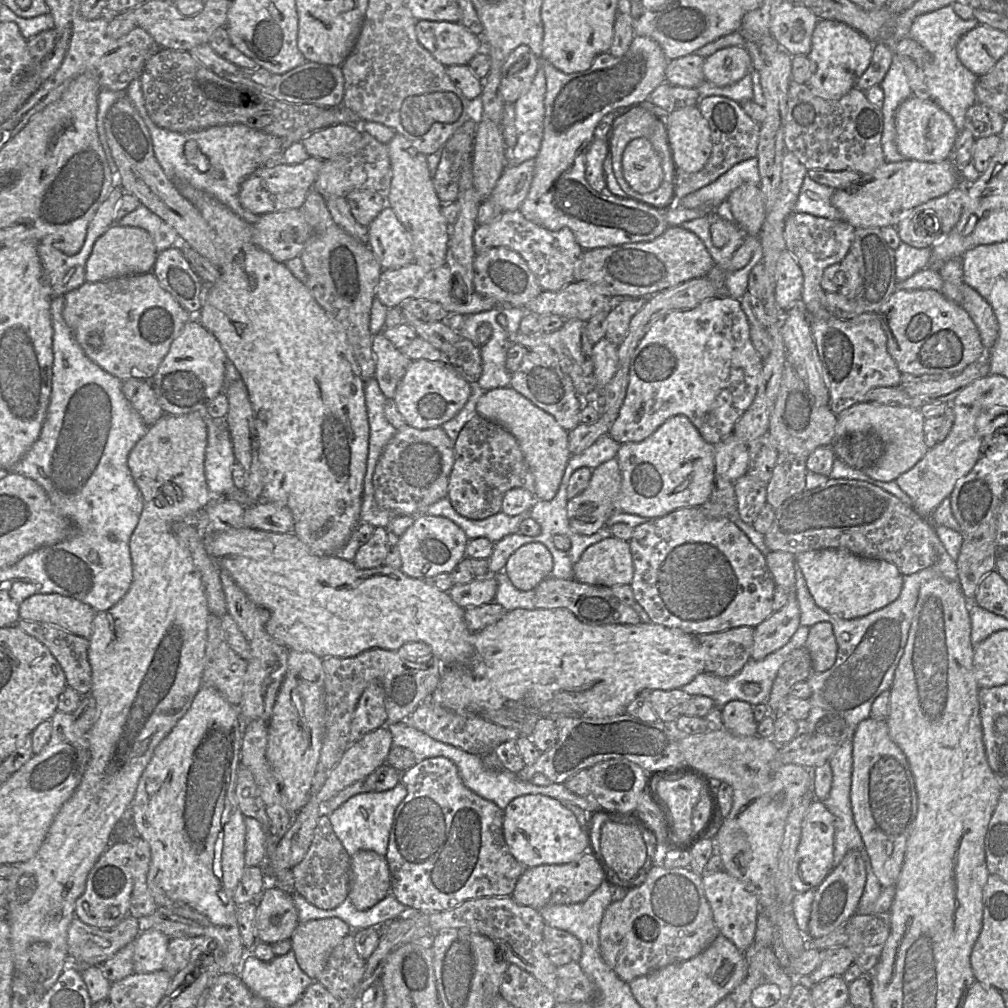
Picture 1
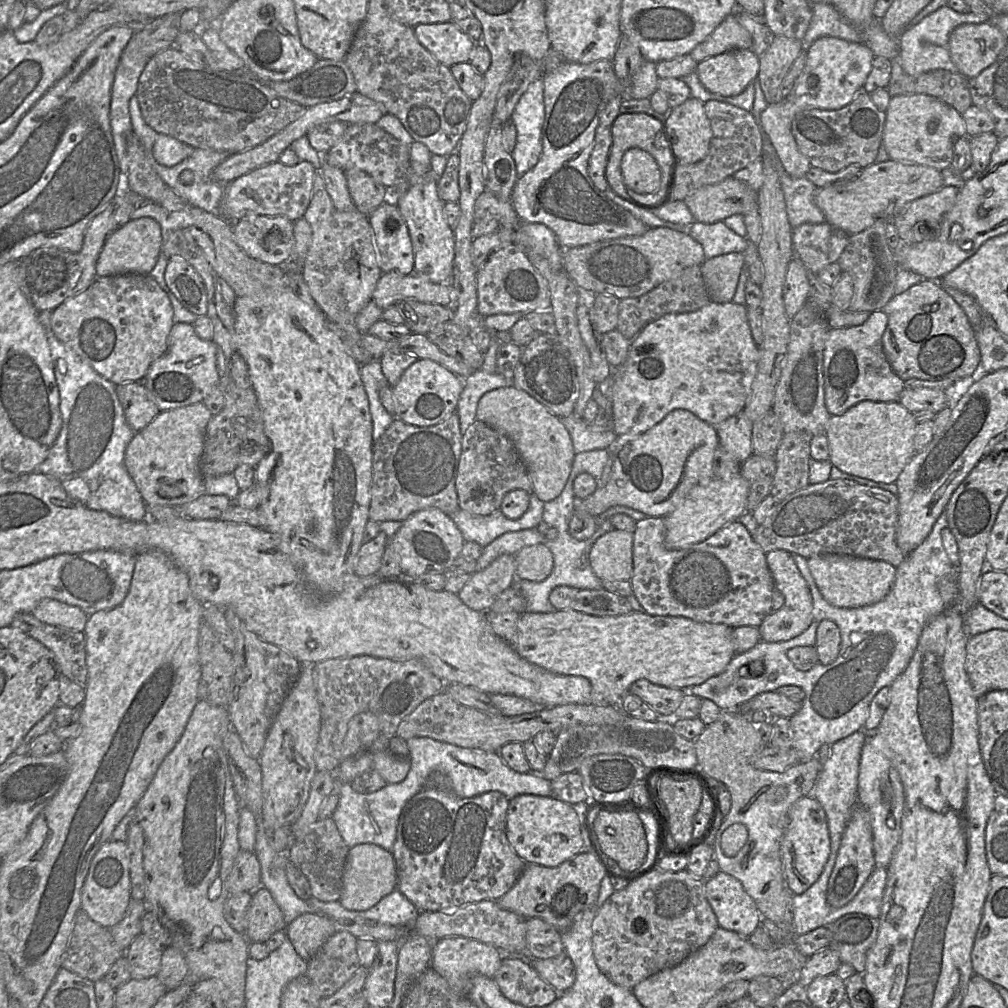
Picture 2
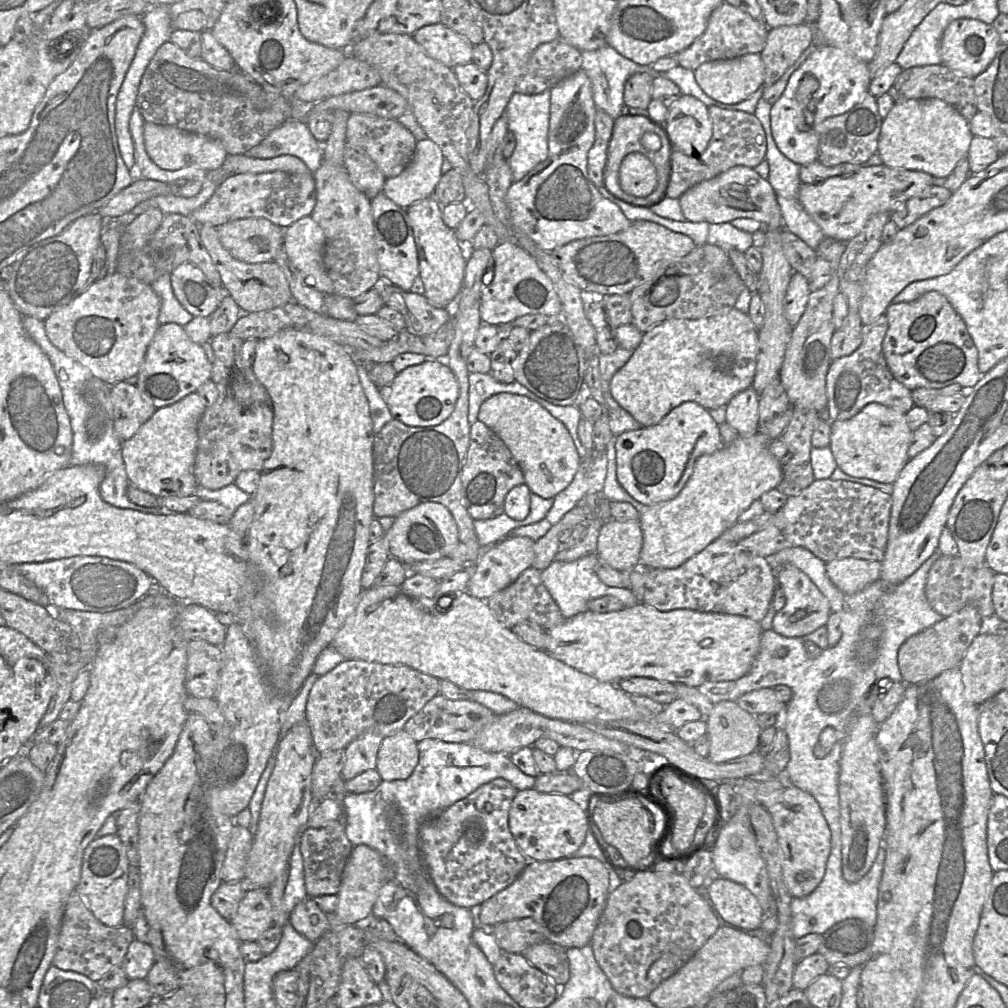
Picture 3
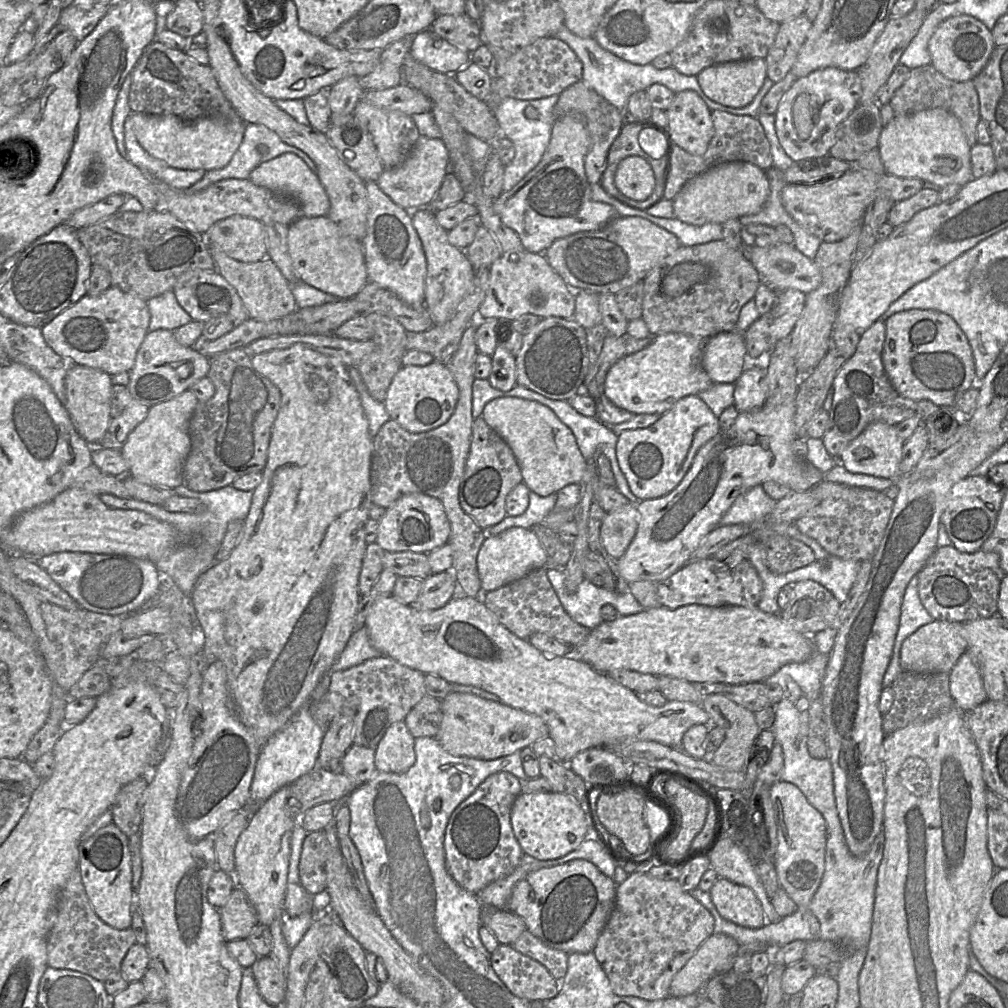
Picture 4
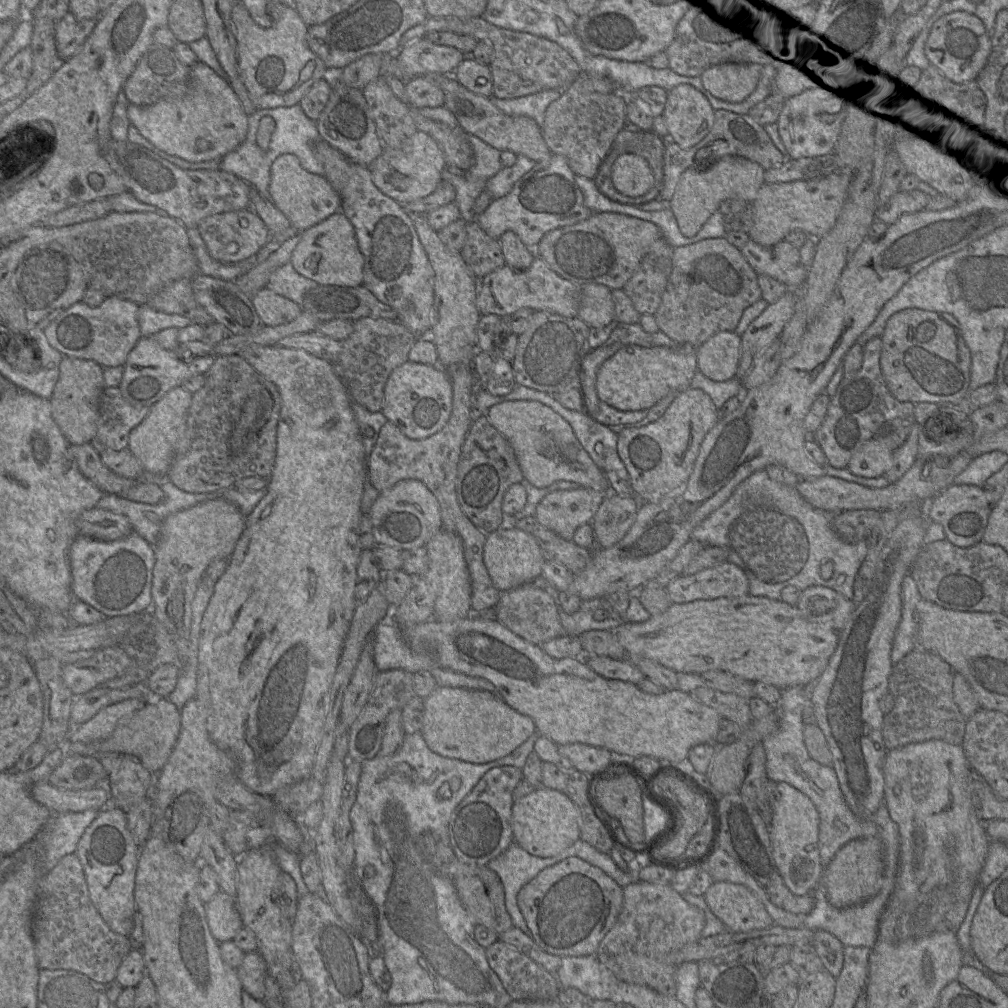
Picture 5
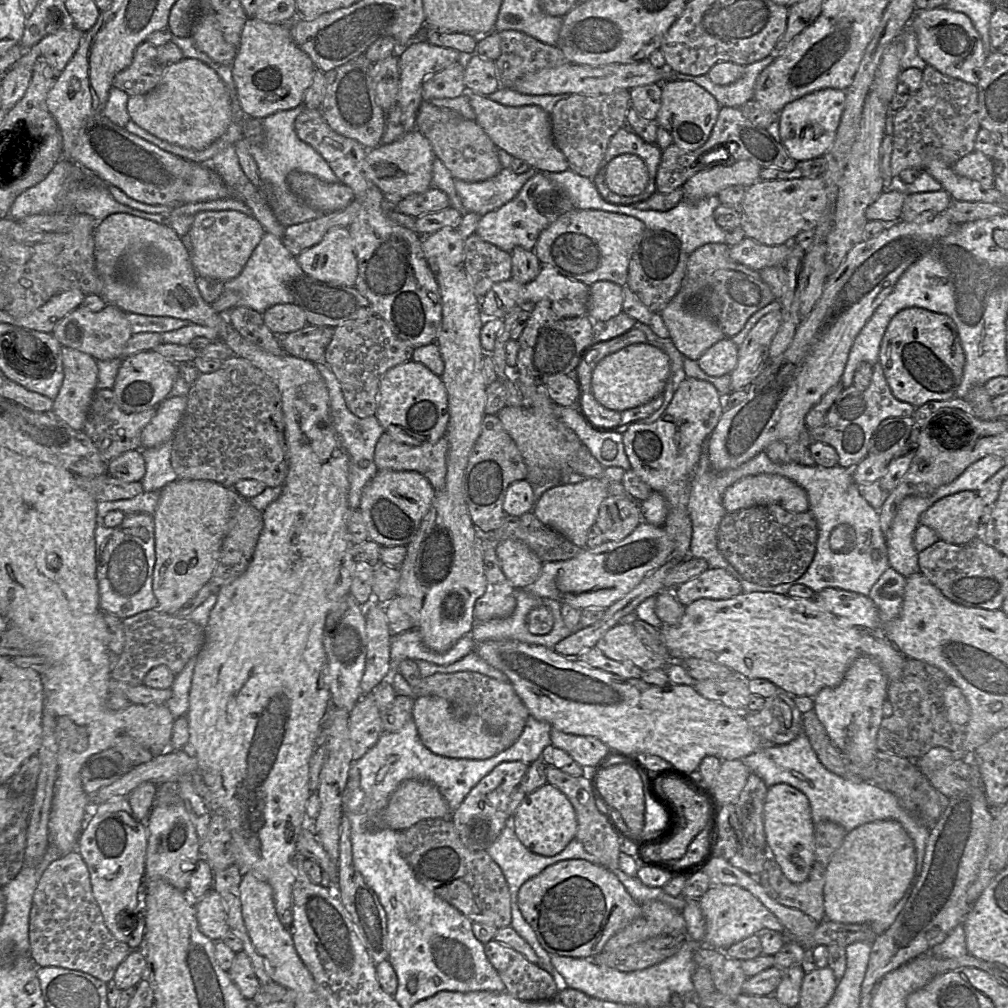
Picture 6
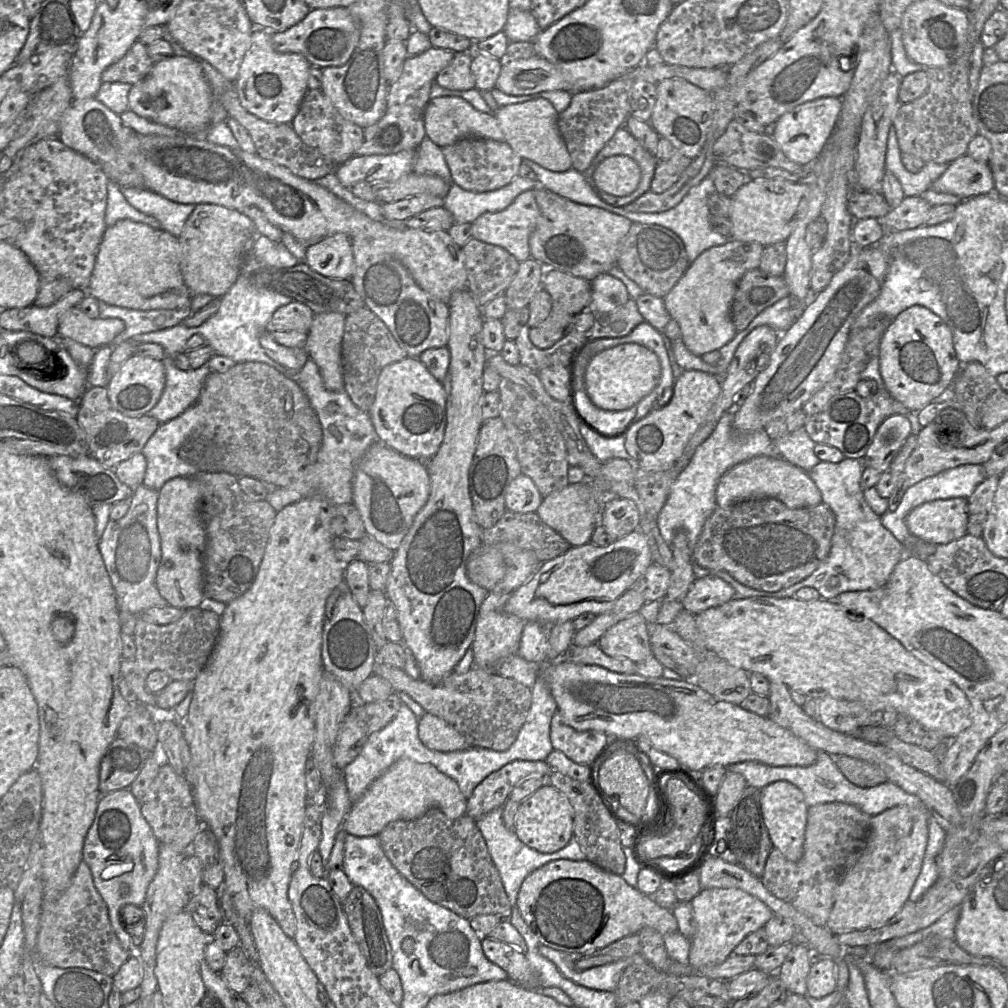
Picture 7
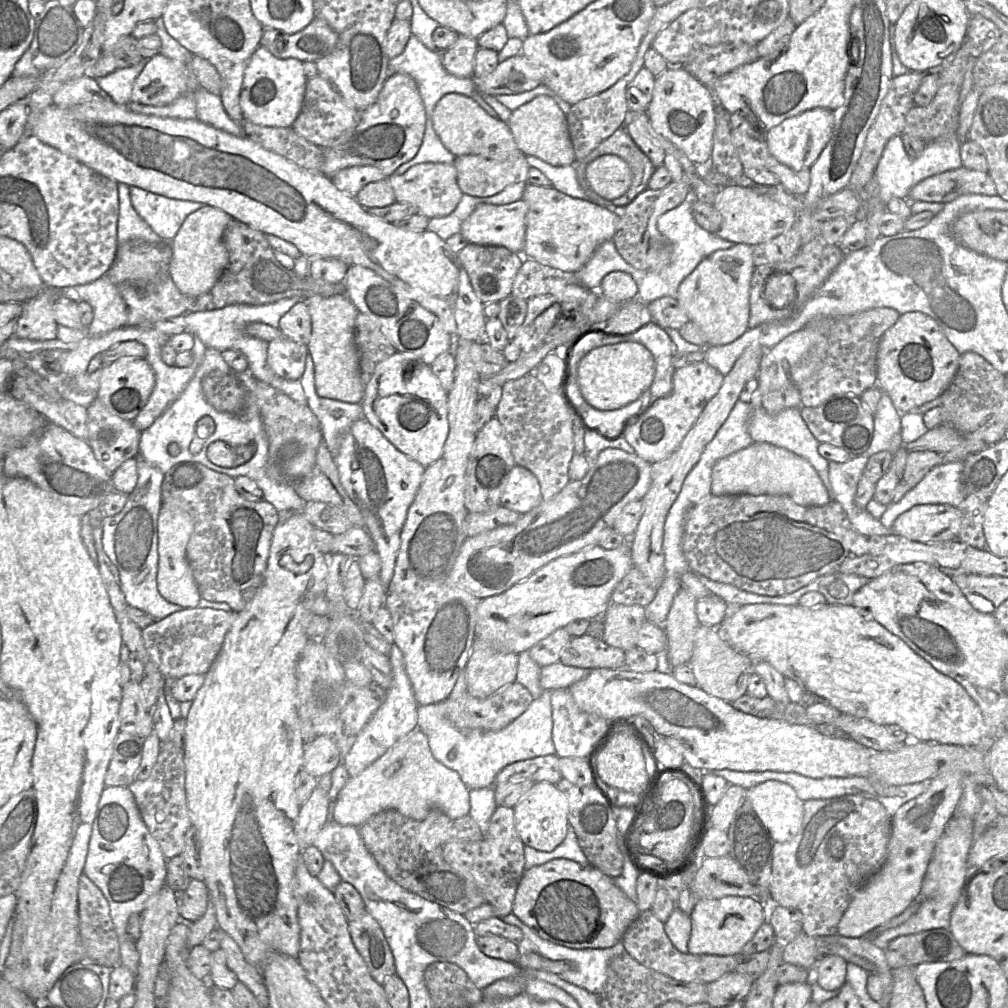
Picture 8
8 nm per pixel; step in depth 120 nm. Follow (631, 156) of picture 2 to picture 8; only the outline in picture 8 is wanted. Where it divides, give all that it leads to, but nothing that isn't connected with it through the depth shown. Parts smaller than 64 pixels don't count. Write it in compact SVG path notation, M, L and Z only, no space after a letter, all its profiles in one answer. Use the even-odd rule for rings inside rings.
M614 154L601 155L590 162L585 175L592 190L609 201L622 196L632 181L628 164Z

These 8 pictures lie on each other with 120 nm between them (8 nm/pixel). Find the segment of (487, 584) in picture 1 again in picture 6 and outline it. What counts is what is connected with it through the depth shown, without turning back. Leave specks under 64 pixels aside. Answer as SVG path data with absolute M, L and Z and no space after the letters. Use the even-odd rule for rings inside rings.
M507 539L496 543L502 572L515 589L528 589L539 577L542 561L524 543Z

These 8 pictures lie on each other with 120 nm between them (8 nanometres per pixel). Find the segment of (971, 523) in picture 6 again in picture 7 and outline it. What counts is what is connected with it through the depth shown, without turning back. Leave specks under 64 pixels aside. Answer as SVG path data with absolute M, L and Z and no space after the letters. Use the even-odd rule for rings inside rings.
M967 498L938 499L923 503L905 518L916 540L934 545L947 544L967 534Z

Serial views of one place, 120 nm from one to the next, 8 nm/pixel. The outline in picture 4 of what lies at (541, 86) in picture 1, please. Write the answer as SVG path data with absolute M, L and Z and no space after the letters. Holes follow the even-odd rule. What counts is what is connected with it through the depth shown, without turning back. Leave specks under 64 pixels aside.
M557 95L532 100L520 100L507 97L499 99L492 108L498 121L501 135L508 138L515 147L515 156L504 169L503 191L512 189L542 159L551 138L552 126L555 121L554 106L557 100ZM528 106L532 106L538 110L538 119L528 119L525 116L524 111Z

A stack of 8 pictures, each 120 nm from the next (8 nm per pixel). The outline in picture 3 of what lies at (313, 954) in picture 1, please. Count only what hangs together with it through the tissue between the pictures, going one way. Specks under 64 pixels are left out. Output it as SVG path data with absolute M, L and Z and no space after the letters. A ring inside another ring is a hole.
M311 897L304 899L294 907L289 914L288 922L312 943L319 940L330 929L327 914Z

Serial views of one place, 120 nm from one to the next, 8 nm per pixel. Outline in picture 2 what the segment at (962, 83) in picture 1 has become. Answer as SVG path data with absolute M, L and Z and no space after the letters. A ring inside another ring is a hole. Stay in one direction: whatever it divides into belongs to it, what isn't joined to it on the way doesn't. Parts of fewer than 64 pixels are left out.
M945 5L924 17L917 24L908 26L897 38L899 45L898 62L907 75L919 75L937 69L958 73L951 60L948 43L951 32L962 24L980 24L987 22L989 17L972 12L959 13Z

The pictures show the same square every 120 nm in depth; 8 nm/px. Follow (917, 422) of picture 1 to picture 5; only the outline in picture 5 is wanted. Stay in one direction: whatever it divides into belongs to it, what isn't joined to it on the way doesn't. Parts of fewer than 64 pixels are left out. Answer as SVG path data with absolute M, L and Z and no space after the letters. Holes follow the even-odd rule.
M870 439L855 451L846 468L866 478L885 476L892 466L893 452L878 439Z

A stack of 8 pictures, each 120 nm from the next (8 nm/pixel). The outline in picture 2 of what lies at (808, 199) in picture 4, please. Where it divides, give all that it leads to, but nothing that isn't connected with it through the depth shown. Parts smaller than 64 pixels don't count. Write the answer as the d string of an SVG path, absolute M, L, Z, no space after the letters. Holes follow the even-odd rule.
M888 160L861 169L848 182L835 182L818 188L814 203L823 212L827 223L851 236L876 223L893 223L912 201L943 186L942 174L935 168Z

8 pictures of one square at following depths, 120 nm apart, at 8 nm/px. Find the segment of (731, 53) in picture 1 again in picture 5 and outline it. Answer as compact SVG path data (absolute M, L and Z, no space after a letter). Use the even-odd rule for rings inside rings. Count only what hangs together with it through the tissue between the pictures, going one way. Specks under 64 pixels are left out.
M726 62L711 66L701 77L714 97L732 103L745 100L757 87L764 63Z

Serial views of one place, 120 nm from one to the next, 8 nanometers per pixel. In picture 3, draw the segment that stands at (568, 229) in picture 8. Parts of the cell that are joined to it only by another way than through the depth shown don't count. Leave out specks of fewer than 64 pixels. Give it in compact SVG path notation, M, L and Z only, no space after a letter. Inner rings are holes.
M645 220L631 222L630 226L620 232L594 236L571 241L551 252L564 276L575 284L583 293L617 295L630 294L637 286L654 277L672 263L690 253L696 244L685 234L671 231L664 226Z

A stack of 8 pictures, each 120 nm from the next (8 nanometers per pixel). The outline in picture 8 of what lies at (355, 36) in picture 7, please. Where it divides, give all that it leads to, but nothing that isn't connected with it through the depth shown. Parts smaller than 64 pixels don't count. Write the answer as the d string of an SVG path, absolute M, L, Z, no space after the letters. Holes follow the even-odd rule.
M318 16L301 31L286 34L274 28L264 28L260 45L279 59L295 58L301 62L316 62L330 54L337 44L337 34Z

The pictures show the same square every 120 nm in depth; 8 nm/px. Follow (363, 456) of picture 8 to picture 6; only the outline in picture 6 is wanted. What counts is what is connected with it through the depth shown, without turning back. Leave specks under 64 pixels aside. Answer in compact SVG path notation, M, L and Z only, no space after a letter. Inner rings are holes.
M377 470L364 487L359 506L369 539L381 547L406 546L430 511L434 497L435 490L418 472Z

